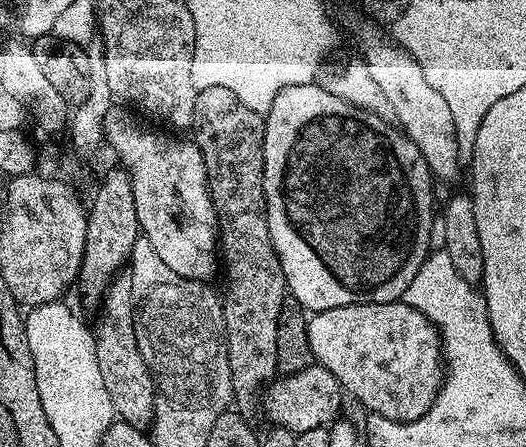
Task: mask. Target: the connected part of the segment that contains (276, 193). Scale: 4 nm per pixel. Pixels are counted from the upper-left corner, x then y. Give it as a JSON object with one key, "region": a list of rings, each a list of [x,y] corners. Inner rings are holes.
{"region":[[[318,83],[309,85],[290,85],[285,87],[273,99],[263,122],[263,186],[267,200],[267,218],[269,219],[269,235],[273,247],[279,256],[283,274],[287,280],[290,296],[311,313],[320,313],[333,307],[346,305],[368,305],[369,303],[389,303],[402,298],[405,287],[413,283],[413,275],[421,267],[421,263],[432,252],[431,224],[436,224],[435,193],[431,190],[433,178],[417,143],[413,143],[403,130],[390,121],[383,121],[369,111],[363,111],[345,103],[345,99],[337,99],[337,95],[329,95]]]}

